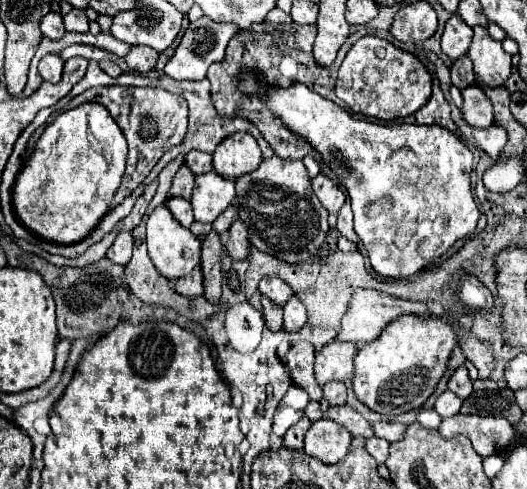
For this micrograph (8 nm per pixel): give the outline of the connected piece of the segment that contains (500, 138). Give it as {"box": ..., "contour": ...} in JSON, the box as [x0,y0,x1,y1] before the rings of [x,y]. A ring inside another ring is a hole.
{"box":[473,123,507,161],"contour":[[[493,123],[491,127],[487,129],[475,129],[473,131],[473,137],[475,137],[475,143],[479,149],[483,149],[493,161],[499,159],[505,143],[507,143],[507,133],[497,125]]]}

